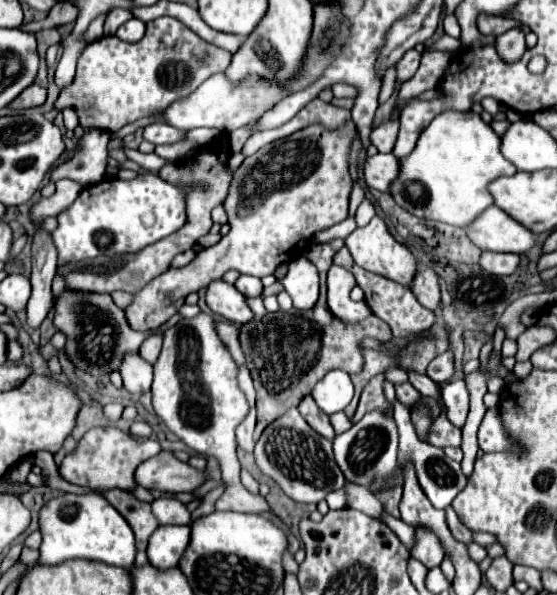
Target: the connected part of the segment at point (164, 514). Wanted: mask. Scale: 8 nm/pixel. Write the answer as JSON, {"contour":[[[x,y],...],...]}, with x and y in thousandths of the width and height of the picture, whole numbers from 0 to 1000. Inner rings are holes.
{"contour":[[[294,834],[275,844],[275,864],[282,867],[285,881],[339,881],[343,861],[329,844],[311,834]]]}

